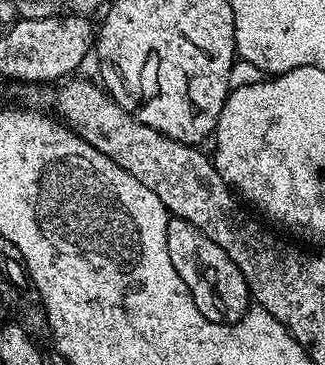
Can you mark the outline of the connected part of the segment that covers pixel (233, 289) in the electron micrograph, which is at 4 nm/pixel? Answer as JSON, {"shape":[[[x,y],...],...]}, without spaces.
{"shape":[[[170,216],[167,223],[167,255],[171,255],[171,267],[179,271],[179,279],[187,283],[187,291],[191,291],[191,299],[195,307],[199,307],[199,315],[203,315],[203,319],[231,325],[241,320],[241,316],[251,308],[249,288],[239,267],[235,267],[227,251],[211,243],[199,227],[191,227],[191,223]]]}

